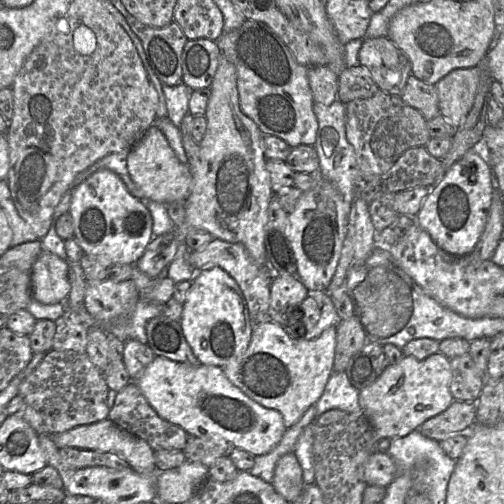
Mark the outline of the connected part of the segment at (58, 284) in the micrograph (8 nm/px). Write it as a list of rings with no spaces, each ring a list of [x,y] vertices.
[[[41,251],[32,267],[32,298],[42,304],[65,302],[71,291],[69,263],[49,251]]]

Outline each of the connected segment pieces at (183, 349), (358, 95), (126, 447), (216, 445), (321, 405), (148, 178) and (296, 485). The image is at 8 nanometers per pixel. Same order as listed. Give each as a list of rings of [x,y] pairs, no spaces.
[[[161,314],[147,322],[146,334],[147,344],[155,356],[162,356],[194,367],[201,364],[183,334],[180,321],[174,321]]]
[[[361,65],[347,67],[338,76],[337,100],[342,103],[370,98],[378,90],[368,69]]]
[[[109,418],[85,425],[79,425],[64,432],[52,434],[54,444],[59,448],[73,447],[84,450],[114,453],[124,459],[137,473],[152,474],[157,471],[154,450],[141,438],[117,426]]]
[[[188,436],[186,445],[182,450],[186,459],[211,467],[220,457],[229,456],[233,450],[230,443],[224,439],[202,439]]]
[[[345,371],[332,372],[315,408],[317,419],[330,409],[341,409],[349,413],[361,412],[359,390],[350,383]]]
[[[154,125],[131,148],[127,157],[127,168],[130,178],[146,199],[168,204],[187,200],[190,194],[192,175],[188,164],[179,161],[164,134]]]
[[[293,452],[283,455],[277,461],[271,485],[289,502],[296,501],[302,494],[305,483],[302,469]]]

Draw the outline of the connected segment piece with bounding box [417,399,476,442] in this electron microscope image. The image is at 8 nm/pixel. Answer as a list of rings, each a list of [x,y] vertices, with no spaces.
[[[453,400],[442,413],[429,418],[417,429],[427,438],[442,441],[466,432],[476,421],[476,406],[472,401]]]

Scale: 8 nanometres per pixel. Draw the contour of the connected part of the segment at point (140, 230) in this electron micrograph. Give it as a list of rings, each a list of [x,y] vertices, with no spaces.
[[[101,169],[75,187],[69,212],[73,219],[74,237],[85,254],[106,256],[112,264],[134,265],[154,238],[152,217],[142,201],[132,196],[120,177],[108,169]]]

